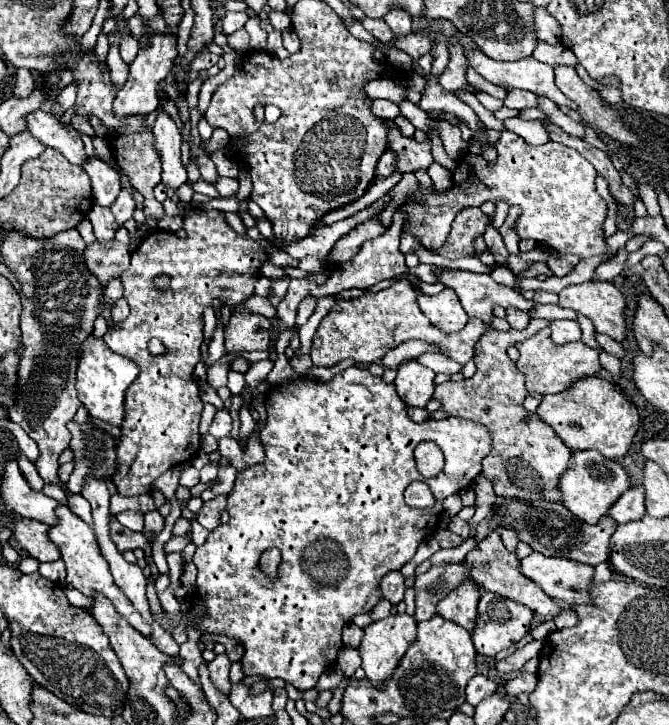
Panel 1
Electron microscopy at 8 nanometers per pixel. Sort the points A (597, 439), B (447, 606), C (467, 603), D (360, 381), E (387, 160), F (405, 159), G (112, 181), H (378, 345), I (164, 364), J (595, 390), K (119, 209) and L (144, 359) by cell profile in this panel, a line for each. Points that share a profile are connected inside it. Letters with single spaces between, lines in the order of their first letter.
A J
B C
D
E
F
G
H
I L
K

